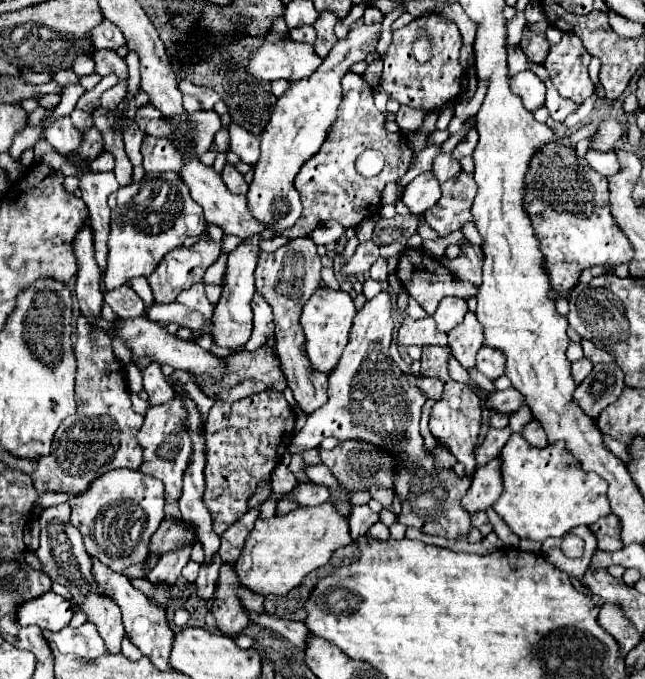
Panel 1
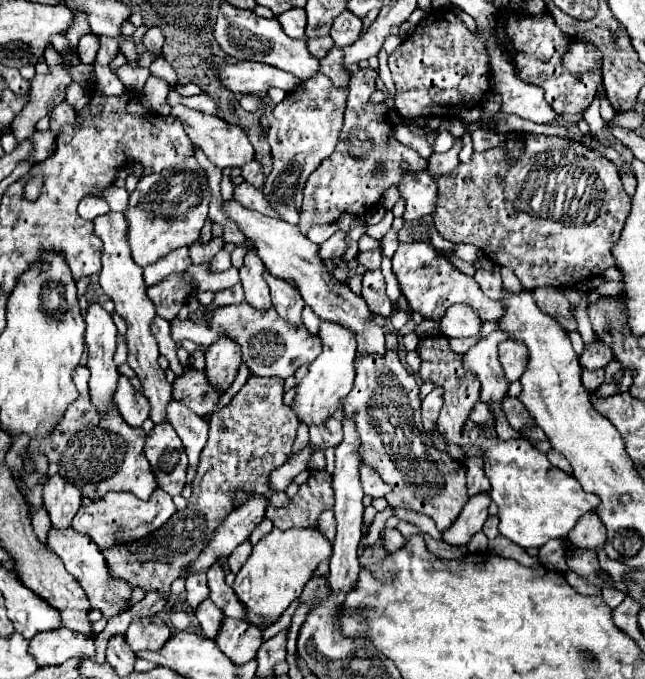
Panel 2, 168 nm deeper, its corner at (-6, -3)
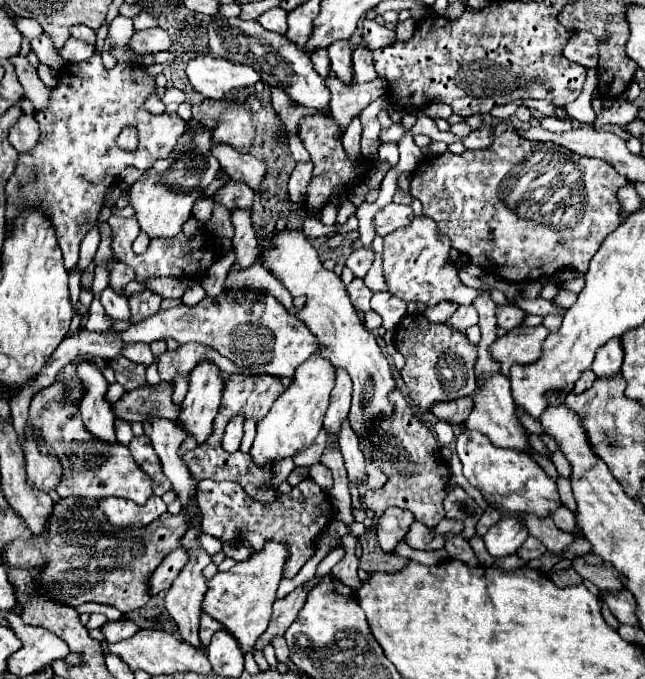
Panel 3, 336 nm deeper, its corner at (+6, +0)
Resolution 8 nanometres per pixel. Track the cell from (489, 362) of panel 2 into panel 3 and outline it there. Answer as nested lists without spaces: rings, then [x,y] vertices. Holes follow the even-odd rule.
[[[490,375],[488,379],[480,381],[476,391],[472,393],[472,399],[474,399],[474,409],[472,409],[470,417],[466,419],[466,429],[476,429],[476,431],[488,435],[496,447],[516,449],[516,451],[524,451],[524,453],[532,451],[532,447],[528,443],[528,431],[522,427],[520,419],[516,417],[514,401],[510,395],[510,383],[504,375]]]

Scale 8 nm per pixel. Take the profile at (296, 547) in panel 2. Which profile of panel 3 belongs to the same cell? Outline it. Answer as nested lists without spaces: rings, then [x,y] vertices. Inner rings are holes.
[[[268,541],[266,547],[258,553],[254,553],[248,561],[236,563],[226,573],[216,573],[208,581],[208,591],[204,595],[202,611],[210,617],[214,617],[218,623],[224,625],[224,629],[234,635],[238,647],[248,653],[256,645],[256,639],[266,631],[270,615],[272,615],[272,603],[276,601],[276,589],[282,579],[284,559],[288,557],[288,551],[284,543],[272,543]]]

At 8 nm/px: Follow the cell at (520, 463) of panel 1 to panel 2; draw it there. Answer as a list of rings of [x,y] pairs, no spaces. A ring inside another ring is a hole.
[[[526,438],[506,442],[484,440],[484,472],[490,478],[490,496],[498,504],[500,534],[522,548],[544,546],[552,538],[566,538],[582,514],[594,512],[600,504],[596,494],[588,494],[572,474],[552,466]]]

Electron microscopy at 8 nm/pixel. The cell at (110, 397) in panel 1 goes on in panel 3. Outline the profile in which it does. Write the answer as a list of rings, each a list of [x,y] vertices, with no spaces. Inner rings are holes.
[[[54,383],[40,393],[32,397],[30,403],[30,415],[28,415],[30,427],[40,435],[42,441],[46,441],[50,447],[54,447],[56,457],[62,463],[62,481],[56,493],[60,497],[70,495],[82,495],[82,497],[122,497],[130,499],[136,505],[144,505],[148,497],[152,495],[152,481],[130,457],[130,451],[126,445],[106,445],[96,441],[82,425],[80,409],[74,407],[68,401],[66,385]]]

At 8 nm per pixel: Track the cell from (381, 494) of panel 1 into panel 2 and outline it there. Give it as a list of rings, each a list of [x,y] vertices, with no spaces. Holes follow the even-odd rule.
[[[366,464],[360,466],[360,482],[362,482],[364,492],[372,498],[380,498],[380,496],[386,496],[390,492],[390,486],[380,478],[380,474]]]

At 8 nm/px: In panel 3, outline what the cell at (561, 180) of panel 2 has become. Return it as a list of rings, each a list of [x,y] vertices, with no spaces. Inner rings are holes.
[[[500,121],[496,127],[494,127],[494,143],[490,145],[490,149],[484,149],[484,151],[464,151],[462,155],[454,155],[450,151],[444,151],[442,155],[428,155],[420,161],[420,165],[414,169],[412,173],[412,181],[410,181],[410,195],[416,197],[420,203],[422,203],[422,209],[424,209],[424,215],[432,217],[438,225],[438,229],[450,237],[452,241],[452,247],[470,259],[470,263],[482,267],[486,273],[494,273],[510,283],[520,283],[520,281],[538,281],[540,277],[552,277],[558,269],[562,267],[572,267],[572,269],[578,269],[580,273],[584,273],[588,269],[588,263],[590,259],[594,257],[594,253],[598,251],[600,243],[622,223],[620,221],[620,205],[618,205],[618,199],[616,199],[616,191],[620,187],[624,187],[628,183],[628,179],[624,179],[624,176],[616,175],[616,171],[612,171],[612,167],[608,167],[608,163],[600,161],[600,159],[588,159],[588,157],[582,157],[582,155],[576,155],[556,143],[532,143],[532,141],[526,141],[522,137],[518,137],[512,129],[512,125],[508,125],[506,121]]]

